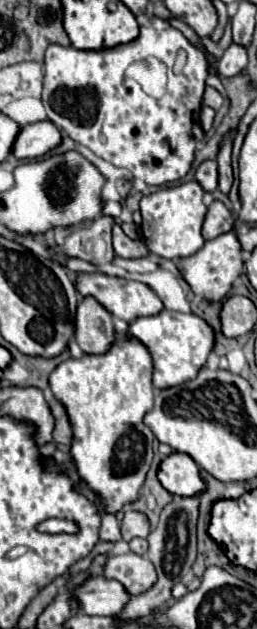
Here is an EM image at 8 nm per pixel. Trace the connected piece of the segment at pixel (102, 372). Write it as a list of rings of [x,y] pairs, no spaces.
[[[121,335],[113,341],[107,353],[103,355],[83,355],[81,359],[69,357],[67,361],[59,363],[51,377],[49,385],[53,395],[63,401],[69,421],[73,425],[73,445],[71,455],[79,469],[81,479],[85,481],[89,495],[95,499],[99,511],[117,513],[125,503],[137,499],[143,479],[149,471],[153,459],[153,433],[143,423],[143,417],[153,407],[153,383],[151,383],[153,363],[147,347],[137,341],[135,337]]]

